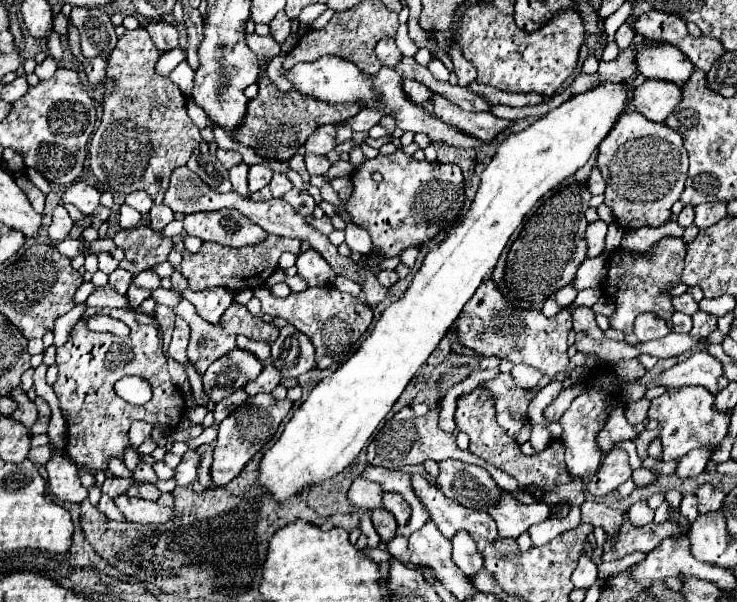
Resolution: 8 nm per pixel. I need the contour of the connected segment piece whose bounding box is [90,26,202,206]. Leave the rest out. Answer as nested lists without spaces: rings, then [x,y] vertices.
[[[138,26],[132,32],[126,32],[118,40],[116,48],[108,58],[108,68],[106,68],[106,76],[112,78],[116,86],[104,94],[102,120],[90,142],[90,170],[104,188],[120,194],[144,190],[148,192],[148,196],[152,196],[156,206],[162,204],[172,170],[176,166],[186,164],[192,150],[202,144],[198,126],[192,124],[192,120],[186,114],[186,98],[182,96],[180,88],[170,78],[158,76],[154,72],[154,64],[158,56],[160,52],[150,40],[150,34],[144,26]]]

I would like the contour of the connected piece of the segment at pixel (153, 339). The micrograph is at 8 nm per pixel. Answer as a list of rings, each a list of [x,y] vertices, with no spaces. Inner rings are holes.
[[[88,308],[78,324],[72,328],[70,338],[56,354],[58,380],[54,392],[60,400],[60,408],[68,422],[68,456],[76,466],[86,466],[92,474],[106,470],[110,456],[122,458],[124,448],[128,446],[128,428],[132,420],[144,420],[148,424],[176,426],[184,412],[184,396],[172,384],[166,356],[162,352],[162,336],[154,316],[148,316],[134,308]],[[94,314],[106,314],[116,320],[122,320],[130,328],[130,336],[120,338],[108,332],[92,332],[88,328],[88,318]],[[122,376],[140,376],[146,378],[152,386],[152,400],[144,406],[132,406],[114,394],[114,384]]]

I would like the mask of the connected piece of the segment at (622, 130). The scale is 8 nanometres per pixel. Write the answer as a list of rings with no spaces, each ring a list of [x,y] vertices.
[[[624,112],[616,128],[612,128],[598,148],[598,170],[606,182],[604,204],[612,208],[618,226],[658,228],[670,220],[670,208],[684,192],[688,152],[676,130],[650,122],[638,112]]]

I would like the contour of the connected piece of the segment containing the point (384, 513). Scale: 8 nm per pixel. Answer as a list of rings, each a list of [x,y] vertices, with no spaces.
[[[384,508],[374,510],[374,512],[372,512],[372,522],[374,522],[374,528],[376,528],[376,532],[380,534],[380,538],[382,538],[384,542],[394,540],[398,526],[396,526],[394,516],[392,516],[388,510],[384,510]]]

